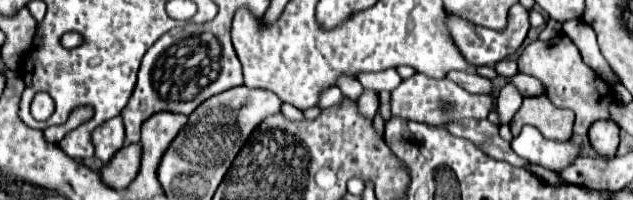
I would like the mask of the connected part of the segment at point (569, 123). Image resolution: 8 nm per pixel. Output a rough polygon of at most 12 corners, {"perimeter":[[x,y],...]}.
{"perimeter":[[546,96],[524,98],[512,118],[512,134],[536,126],[544,138],[566,142],[574,112]]}

